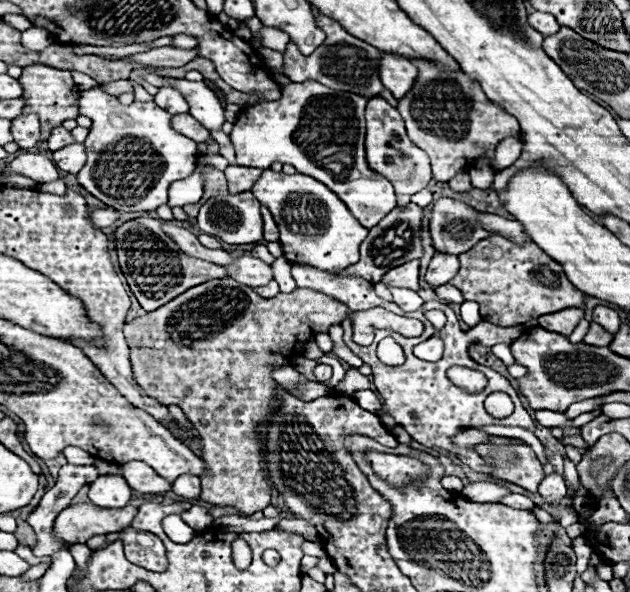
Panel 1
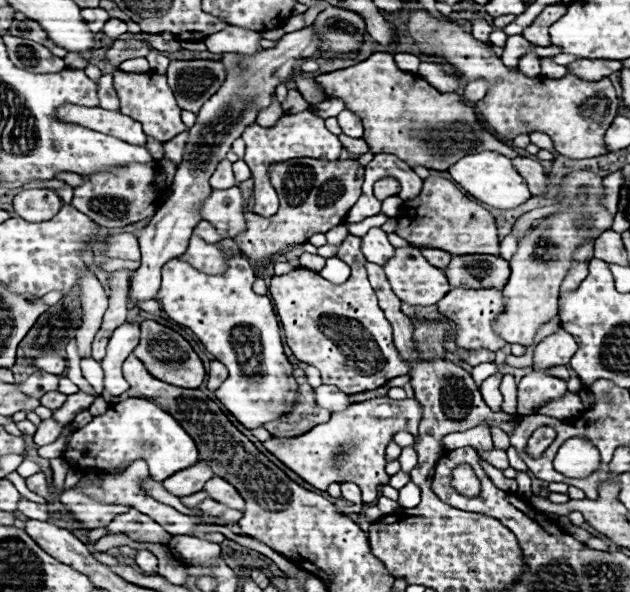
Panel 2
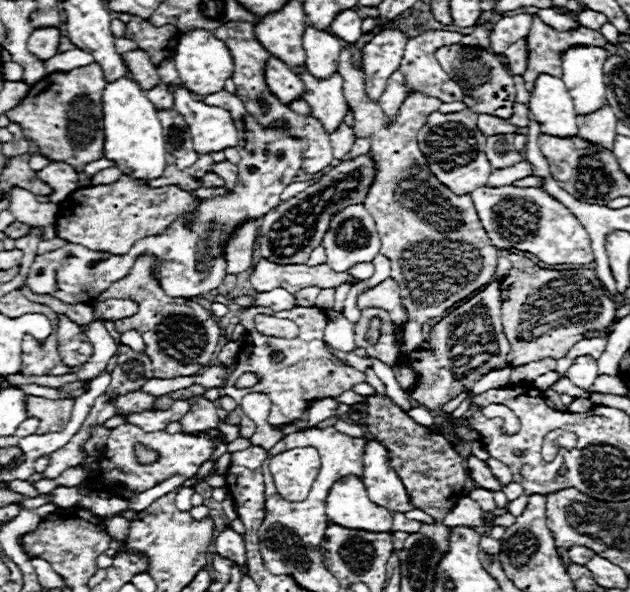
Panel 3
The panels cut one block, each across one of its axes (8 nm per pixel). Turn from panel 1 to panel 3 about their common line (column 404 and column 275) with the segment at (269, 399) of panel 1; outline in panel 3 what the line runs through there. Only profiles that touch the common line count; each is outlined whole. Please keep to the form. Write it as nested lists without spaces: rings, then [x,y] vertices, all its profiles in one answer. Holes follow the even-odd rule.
[[[256,316],[256,330],[264,332],[266,336],[278,336],[278,338],[296,338],[298,336],[298,326],[290,320],[284,318],[274,318],[274,316]]]

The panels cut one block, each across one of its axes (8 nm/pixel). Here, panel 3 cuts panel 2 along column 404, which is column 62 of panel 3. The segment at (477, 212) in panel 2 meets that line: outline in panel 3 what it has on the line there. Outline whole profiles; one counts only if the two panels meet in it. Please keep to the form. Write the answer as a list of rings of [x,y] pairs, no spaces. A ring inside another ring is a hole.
[[[122,176],[112,184],[96,184],[72,192],[58,204],[54,226],[56,236],[66,242],[80,244],[96,252],[124,254],[132,248],[132,244],[136,244],[136,240],[162,234],[174,220],[188,216],[190,212],[198,210],[198,206],[200,198],[180,190],[178,186],[150,188],[138,184],[130,176]]]

